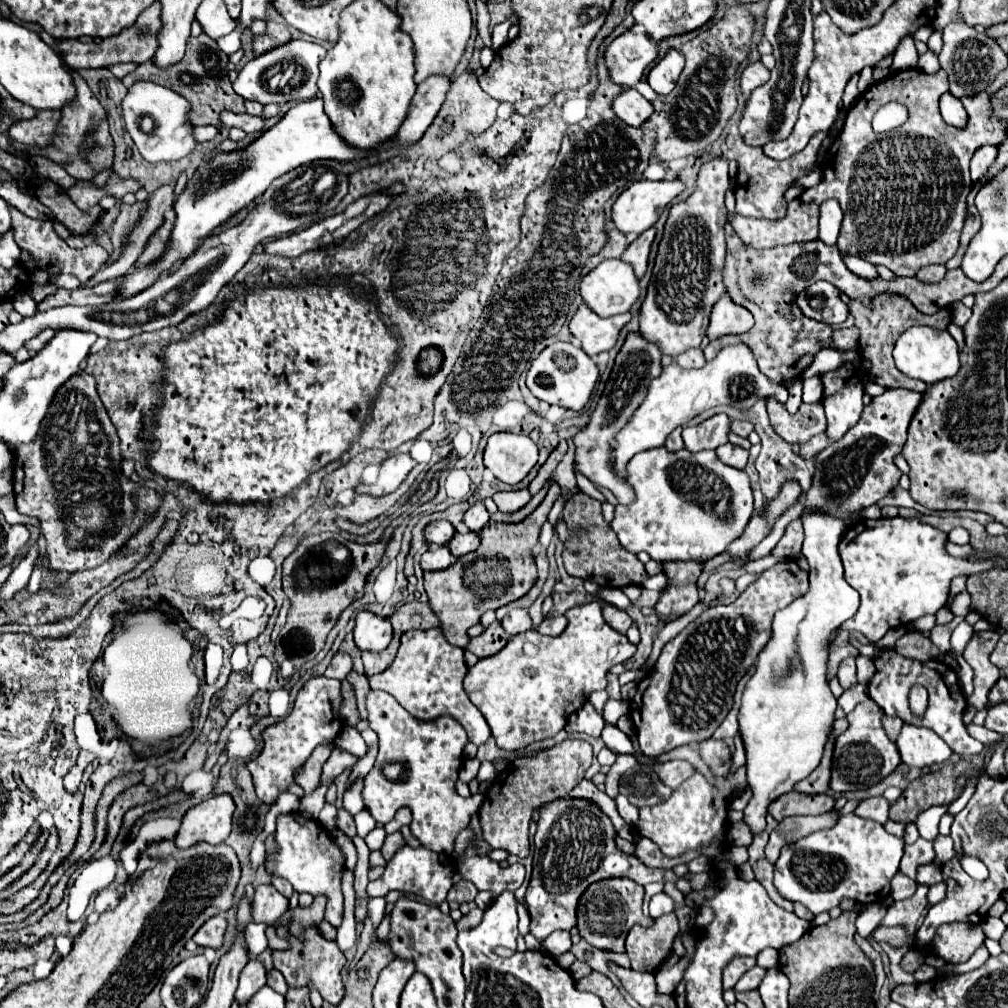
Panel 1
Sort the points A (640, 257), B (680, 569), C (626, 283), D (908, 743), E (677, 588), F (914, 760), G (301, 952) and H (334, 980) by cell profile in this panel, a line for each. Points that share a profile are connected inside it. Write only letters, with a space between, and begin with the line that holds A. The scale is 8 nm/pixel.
A
B E
C
D F
G H

